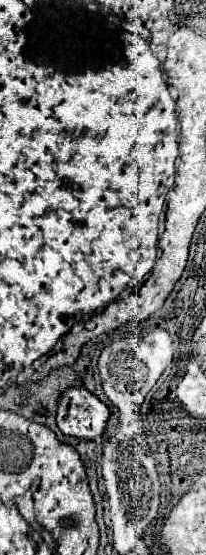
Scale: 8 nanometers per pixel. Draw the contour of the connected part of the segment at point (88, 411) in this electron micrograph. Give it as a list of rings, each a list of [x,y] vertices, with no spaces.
[[[69,387],[59,399],[57,425],[65,435],[95,439],[103,433],[107,419],[107,405],[93,397],[85,387]]]

